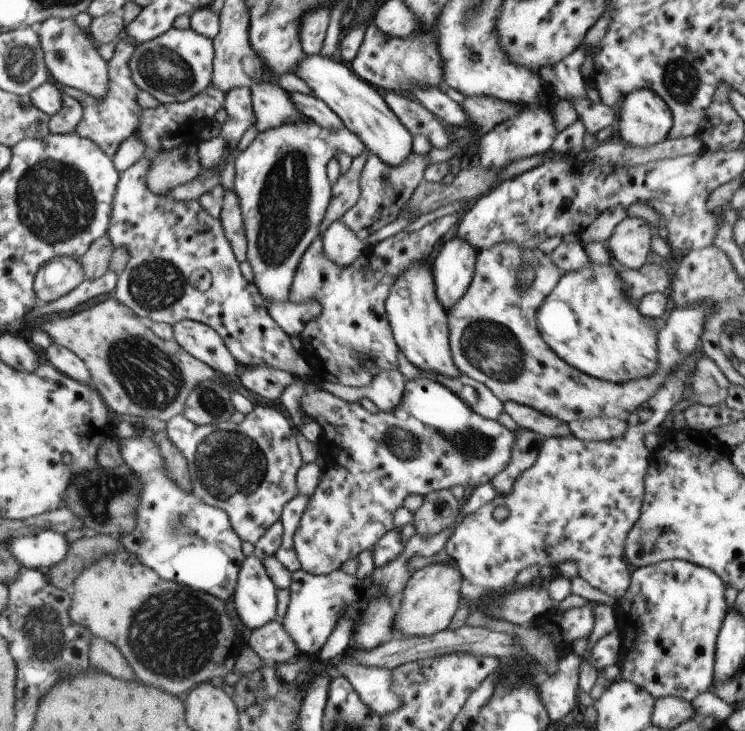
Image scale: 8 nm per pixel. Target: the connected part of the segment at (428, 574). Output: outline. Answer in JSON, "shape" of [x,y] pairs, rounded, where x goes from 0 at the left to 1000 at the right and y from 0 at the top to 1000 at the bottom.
{"shape":[[[577,772],[556,781],[553,791],[542,803],[537,832],[532,836],[526,865],[529,870],[556,873],[580,870],[599,862],[620,826],[617,778],[607,772]]]}

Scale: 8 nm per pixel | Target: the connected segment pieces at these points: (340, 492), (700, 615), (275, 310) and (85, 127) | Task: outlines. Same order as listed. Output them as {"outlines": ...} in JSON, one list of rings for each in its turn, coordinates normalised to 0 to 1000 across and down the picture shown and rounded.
{"outlines":[[[[564,512],[556,518],[546,520],[542,529],[542,542],[530,561],[523,561],[523,564],[509,561],[505,566],[494,564],[483,550],[459,547],[459,544],[448,542],[442,535],[427,532],[428,528],[415,523],[412,518],[407,521],[408,542],[403,547],[403,555],[407,557],[409,570],[420,569],[420,575],[427,577],[434,587],[430,601],[424,606],[427,610],[426,621],[434,627],[434,632],[427,633],[432,643],[431,653],[423,674],[417,680],[417,684],[413,685],[395,729],[395,752],[397,752],[404,778],[416,782],[416,785],[443,785],[443,782],[458,778],[462,769],[478,763],[483,755],[498,751],[513,733],[518,733],[523,725],[532,722],[528,714],[529,700],[541,692],[546,679],[574,679],[579,673],[596,669],[603,670],[611,663],[623,665],[628,672],[632,672],[640,665],[658,661],[685,632],[694,591],[687,591],[687,588],[679,585],[671,576],[647,572],[644,566],[635,562],[624,550],[620,550],[599,527],[595,527],[580,516],[570,516]]],[[[894,765],[848,778],[846,803],[827,828],[827,858],[832,862],[836,880],[827,908],[834,917],[832,927],[856,936],[879,956],[906,952],[929,960],[940,949],[950,947],[960,933],[961,874],[979,833],[972,819],[973,804],[966,789],[956,780],[919,765]]],[[[411,410],[411,413],[358,413],[357,419],[368,440],[381,451],[387,460],[401,461],[408,446],[419,438],[424,438],[432,430],[432,419],[427,410]]],[[[166,55],[154,57],[156,68],[153,77],[146,82],[145,93],[148,93],[148,107],[150,123],[142,126],[140,134],[126,134],[110,123],[102,123],[91,116],[86,116],[86,127],[98,130],[107,140],[111,148],[111,161],[102,172],[101,181],[110,189],[121,189],[128,194],[134,205],[140,207],[149,218],[154,211],[161,197],[174,189],[174,183],[181,183],[188,175],[188,156],[193,153],[193,148],[187,142],[188,120],[183,118],[183,112],[177,109],[177,98],[172,90],[177,74],[183,71],[183,63]]]]}

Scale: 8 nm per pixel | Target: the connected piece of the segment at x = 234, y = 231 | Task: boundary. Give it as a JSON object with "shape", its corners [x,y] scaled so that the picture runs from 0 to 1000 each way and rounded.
{"shape":[[[301,256],[301,276],[294,297],[294,304],[301,312],[301,320],[314,342],[314,350],[319,358],[330,358],[333,356],[333,334],[329,320],[329,308],[325,290],[322,290],[322,276],[319,276],[319,268],[311,260],[306,260]]]}

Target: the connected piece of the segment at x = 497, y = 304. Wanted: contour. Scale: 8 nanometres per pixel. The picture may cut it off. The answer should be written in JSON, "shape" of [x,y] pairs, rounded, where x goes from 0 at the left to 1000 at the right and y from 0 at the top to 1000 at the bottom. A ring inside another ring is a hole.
{"shape":[[[674,332],[643,342],[631,394],[609,416],[609,421],[600,427],[609,501],[620,513],[655,528],[675,551],[697,550],[768,583],[776,575],[807,569],[842,577],[846,566],[867,553],[891,528],[905,501],[910,501],[923,487],[940,484],[941,460],[958,415],[945,410],[906,421],[883,454],[881,512],[826,524],[795,517],[768,503],[744,484],[725,460],[719,440],[721,424],[754,376],[737,347],[723,341],[706,342],[693,334]],[[703,361],[714,361],[719,367],[719,380],[706,394],[695,386],[695,372]]]}

